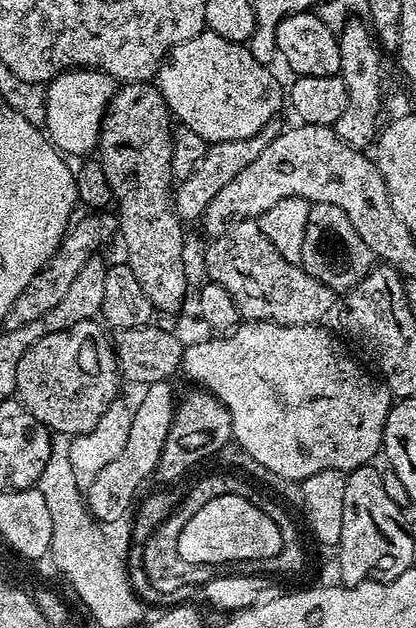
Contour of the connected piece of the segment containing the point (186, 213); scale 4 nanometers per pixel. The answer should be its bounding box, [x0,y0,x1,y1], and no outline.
[172,120,280,222]

